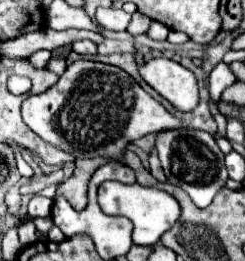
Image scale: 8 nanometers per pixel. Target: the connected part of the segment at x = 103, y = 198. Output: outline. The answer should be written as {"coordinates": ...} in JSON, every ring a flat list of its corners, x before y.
{"coordinates":[[104,181,98,187,98,203,104,213,124,215,134,223,134,231,132,231,134,245,156,245,162,233,166,233,180,219,182,213,178,201,172,195,154,187,142,187,138,183,124,185,118,181]]}

